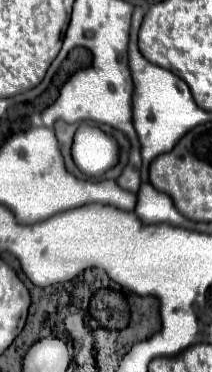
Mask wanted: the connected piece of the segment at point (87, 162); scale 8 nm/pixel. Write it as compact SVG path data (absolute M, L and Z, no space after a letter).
M80 125L74 135L74 161L78 169L90 177L104 175L118 161L118 145L102 129Z

